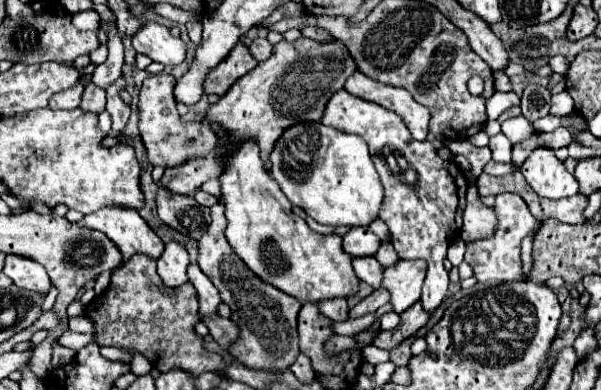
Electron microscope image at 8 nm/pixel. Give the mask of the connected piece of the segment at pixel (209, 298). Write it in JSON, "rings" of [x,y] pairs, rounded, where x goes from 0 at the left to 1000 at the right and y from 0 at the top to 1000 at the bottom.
{"rings":[[[318,674],[311,685],[311,710],[314,710],[314,726],[328,741],[328,762],[331,762],[331,782],[334,782],[334,808],[358,808],[361,803],[361,782],[368,777],[364,746],[341,710],[341,700],[331,690],[328,674]]]}

